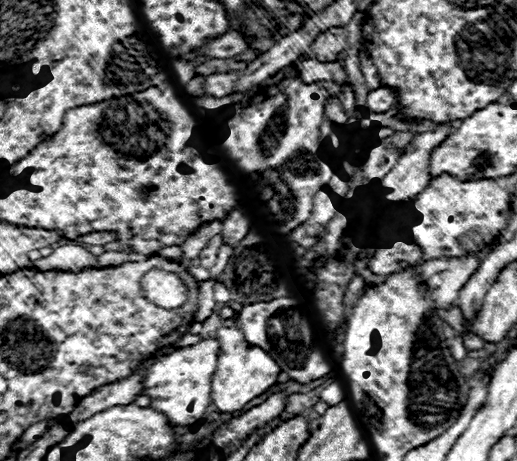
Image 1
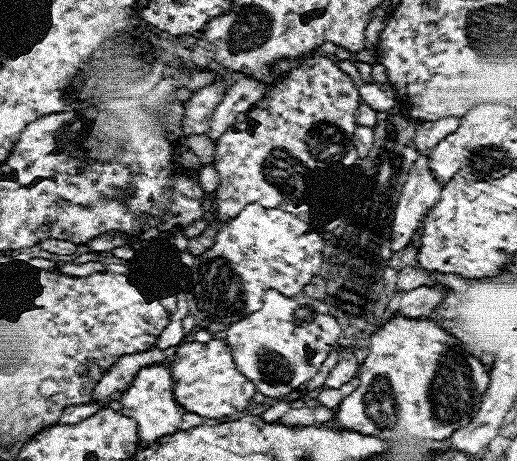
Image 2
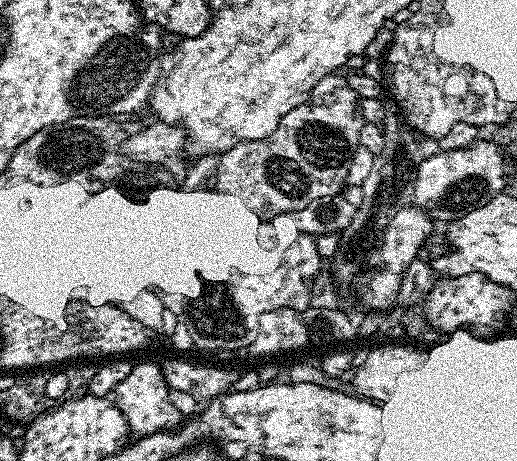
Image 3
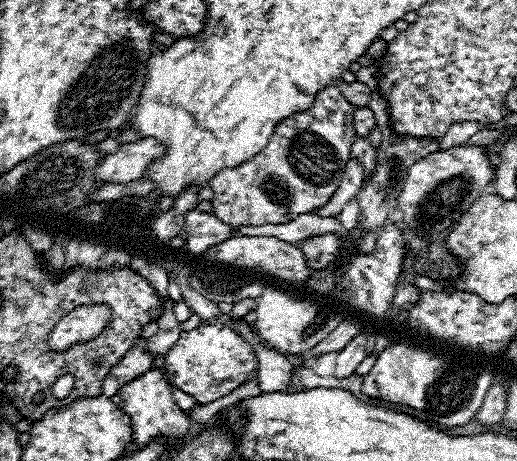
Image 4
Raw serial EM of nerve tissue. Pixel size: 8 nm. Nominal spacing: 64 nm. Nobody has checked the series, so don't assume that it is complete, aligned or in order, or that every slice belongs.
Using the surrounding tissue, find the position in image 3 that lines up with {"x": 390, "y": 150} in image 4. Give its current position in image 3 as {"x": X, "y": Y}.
{"x": 398, "y": 143}

